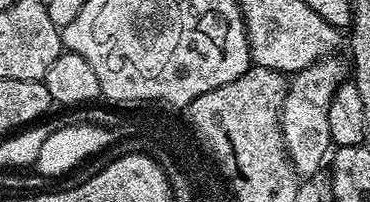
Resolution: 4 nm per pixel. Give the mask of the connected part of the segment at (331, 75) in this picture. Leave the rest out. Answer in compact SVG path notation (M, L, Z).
M331 56L317 61L311 67L292 74L287 85L285 102L281 108L281 134L289 162L296 173L305 179L312 178L312 173L321 164L326 164L331 153L331 127L327 123L327 111L335 91L347 77L346 62L344 65L337 60L336 56Z

